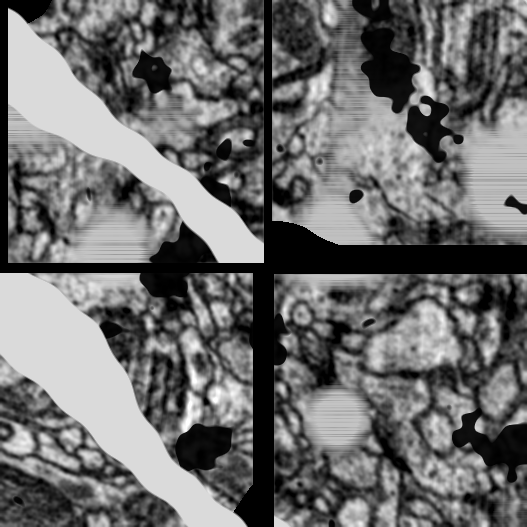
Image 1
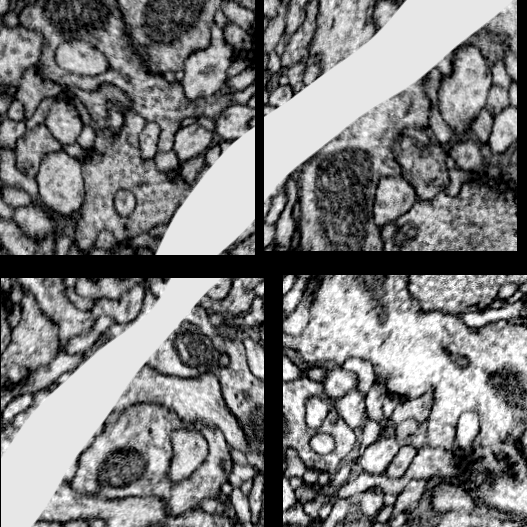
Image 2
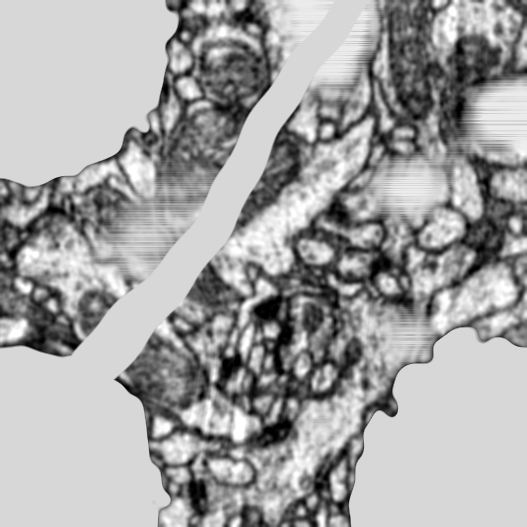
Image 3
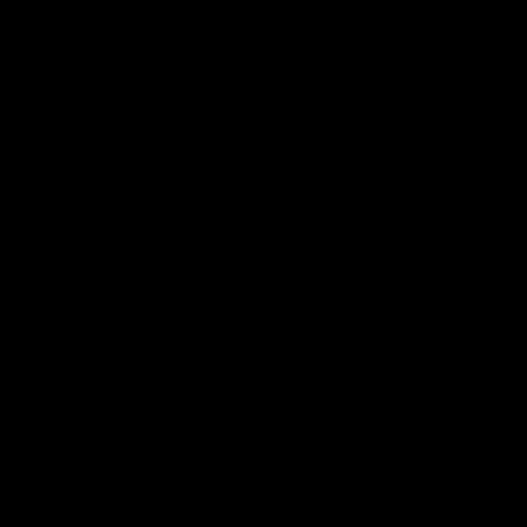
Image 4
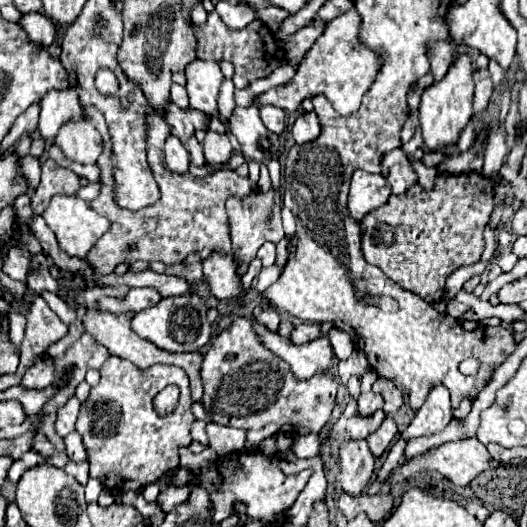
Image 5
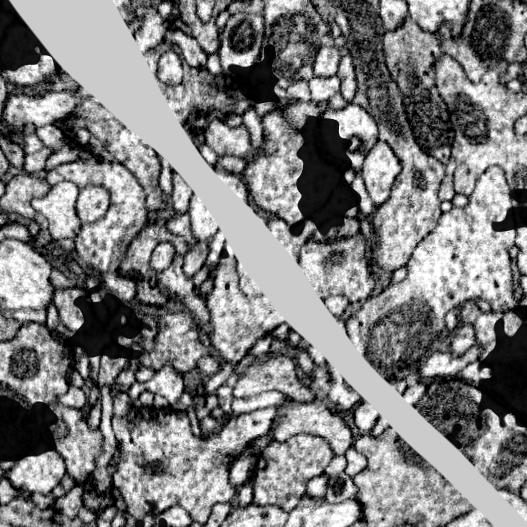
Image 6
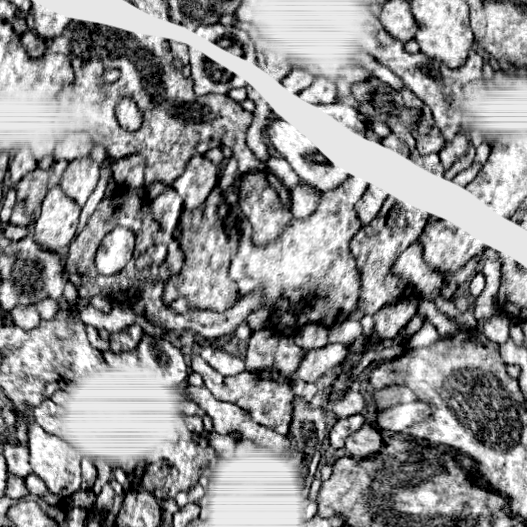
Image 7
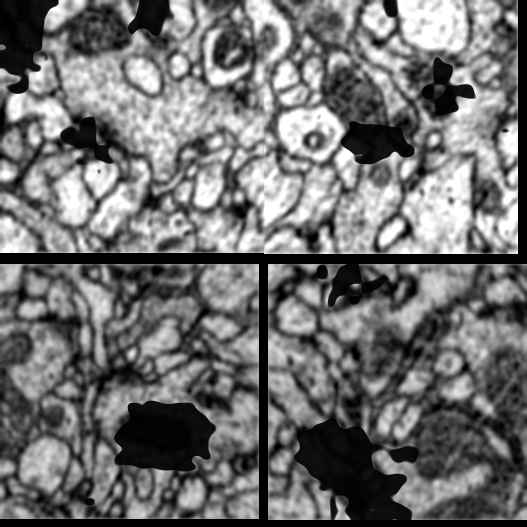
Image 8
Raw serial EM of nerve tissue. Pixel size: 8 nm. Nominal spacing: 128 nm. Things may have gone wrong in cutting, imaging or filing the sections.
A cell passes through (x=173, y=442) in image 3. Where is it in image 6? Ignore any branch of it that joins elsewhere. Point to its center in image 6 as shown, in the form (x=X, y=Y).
(x=299, y=418)

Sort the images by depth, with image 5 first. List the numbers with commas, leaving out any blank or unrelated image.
5, 2, 7, 8, 6, 1, 3

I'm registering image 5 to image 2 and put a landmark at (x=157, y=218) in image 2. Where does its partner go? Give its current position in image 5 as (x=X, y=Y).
(x=192, y=246)

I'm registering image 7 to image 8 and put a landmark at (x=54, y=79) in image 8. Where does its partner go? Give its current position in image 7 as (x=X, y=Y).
(x=52, y=91)

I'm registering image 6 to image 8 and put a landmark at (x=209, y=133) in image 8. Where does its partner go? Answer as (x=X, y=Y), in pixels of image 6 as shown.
(x=224, y=127)

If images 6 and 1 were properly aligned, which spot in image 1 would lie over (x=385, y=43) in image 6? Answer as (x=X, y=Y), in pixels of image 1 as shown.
(x=68, y=505)

